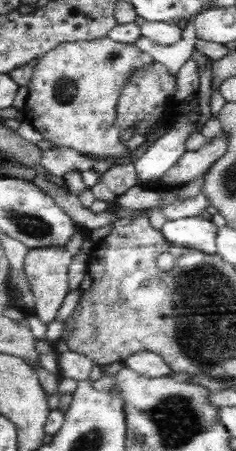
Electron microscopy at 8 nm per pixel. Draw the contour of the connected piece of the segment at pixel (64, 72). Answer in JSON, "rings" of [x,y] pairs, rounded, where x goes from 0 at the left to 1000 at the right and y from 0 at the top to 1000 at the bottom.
{"rings":[[[462,80],[411,89],[267,93],[161,129],[114,188],[119,217],[89,246],[140,286],[165,290],[182,308],[225,315],[225,322],[301,328],[343,344],[428,348],[436,357],[534,348],[555,335],[508,310],[525,284],[496,275],[500,231],[547,173],[564,173],[572,160],[623,155],[648,140],[644,122],[597,111],[572,95],[496,93]]]}

